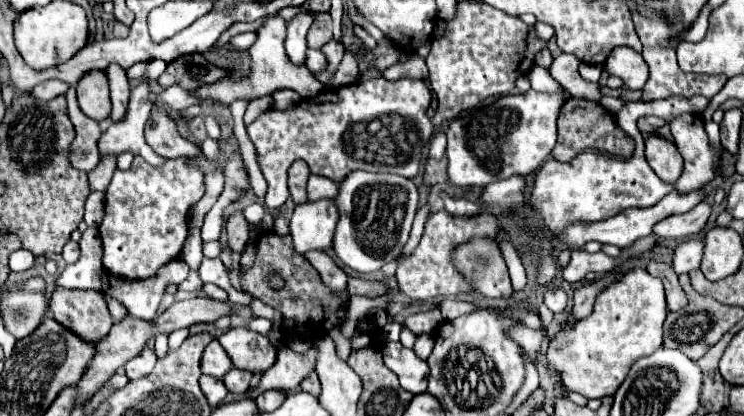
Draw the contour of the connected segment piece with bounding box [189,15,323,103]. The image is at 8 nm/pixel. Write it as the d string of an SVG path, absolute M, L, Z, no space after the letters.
M273 15L269 17L261 29L257 31L257 41L249 47L251 51L251 69L249 69L249 77L243 77L241 81L217 81L217 83L211 83L207 87L199 87L195 91L189 91L189 95L193 99L197 99L199 103L203 103L205 99L215 99L215 101L221 101L221 103L233 103L235 99L257 99L257 97L265 97L265 95L271 95L273 91L277 89L295 89L303 99L309 99L309 97L315 97L319 91L323 91L323 85L315 79L315 75L307 69L307 67L295 67L285 49L283 49L283 41L285 41L285 29L287 23Z

